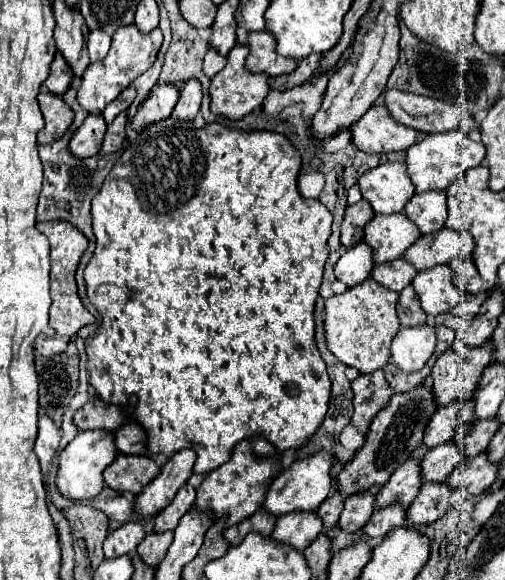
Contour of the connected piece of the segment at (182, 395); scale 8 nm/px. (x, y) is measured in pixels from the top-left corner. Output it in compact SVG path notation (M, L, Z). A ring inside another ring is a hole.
M168 117L166 121L154 123L148 129L140 131L140 135L126 145L126 151L122 153L122 157L116 161L114 169L110 171L110 175L106 177L102 191L92 199L92 231L96 235L96 251L94 257L90 259L86 271L84 271L84 279L86 279L86 287L88 287L88 299L90 303L96 307L96 311L102 315L102 323L100 327L86 337L86 355L88 355L88 373L90 373L90 385L94 387L96 395L104 401L104 403L114 403L118 407L128 407L130 401L126 401L130 395L136 395L138 401L132 405L130 415L140 423L140 427L144 427L146 431L146 447L150 453L164 453L166 457L172 457L176 451L180 449L194 449L196 451L196 463L194 463L194 473L198 475L206 475L210 471L214 471L218 465L222 465L228 457L230 451L234 449L236 443L244 441L244 439L254 439L254 437L264 437L268 439L274 449L278 453L288 451L288 449L300 449L312 435L314 431L322 425L322 419L326 417L328 411L328 399L330 399L330 379L326 373L326 365L318 353L318 347L314 343L314 303L318 297L318 287L322 283L322 271L324 271L324 263L328 259L328 237L330 237L330 225L332 225L332 213L318 201L318 199L304 199L298 193L298 171L300 171L300 153L292 147L290 141L286 141L286 137L278 135L278 133L270 133L270 131L252 131L252 133L244 133L244 131L236 131L236 129L228 129L224 125L212 123L204 129L194 129L190 121L176 121L172 117Z

